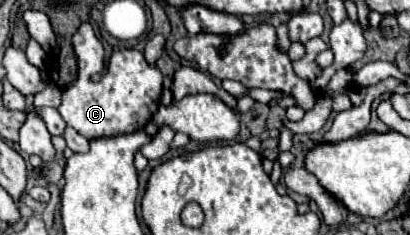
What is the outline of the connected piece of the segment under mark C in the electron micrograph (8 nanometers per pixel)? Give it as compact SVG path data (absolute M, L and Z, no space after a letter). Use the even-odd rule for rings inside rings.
M83 23L71 39L73 51L79 63L79 77L63 91L63 101L59 107L61 117L69 127L85 135L87 139L115 137L141 131L159 107L163 75L157 67L147 65L141 51L123 49L115 51L103 69L103 45L97 39L93 27ZM99 75L99 79L91 79ZM125 115L125 117L123 117Z

